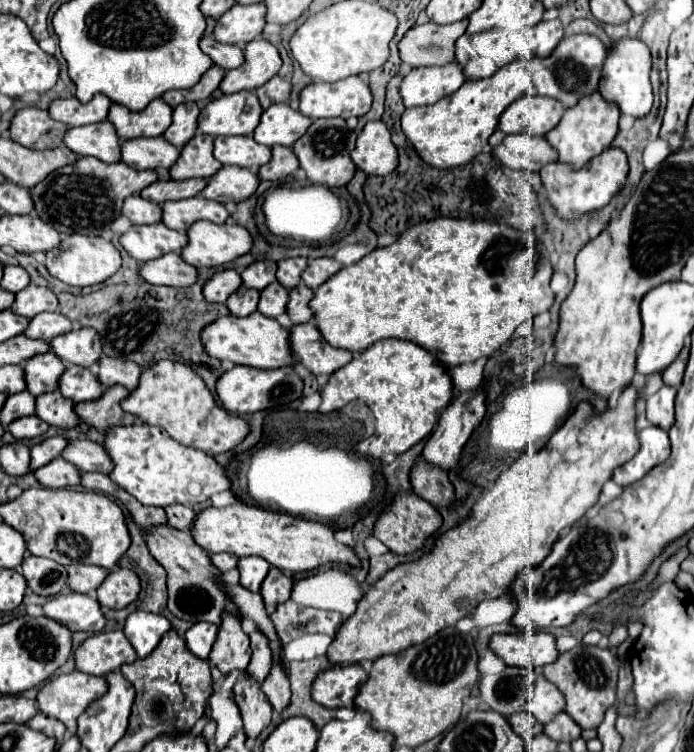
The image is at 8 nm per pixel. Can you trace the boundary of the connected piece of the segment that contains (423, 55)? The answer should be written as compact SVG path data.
M468 22L452 24L416 24L398 42L400 58L410 68L442 66L454 60L454 42L466 30Z

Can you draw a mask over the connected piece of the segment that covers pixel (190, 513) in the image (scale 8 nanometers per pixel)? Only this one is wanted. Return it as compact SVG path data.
M174 504L172 508L164 508L166 514L168 514L168 524L176 530L192 530L194 526L194 520L196 520L196 514L192 508L186 508L186 506L180 506L180 504Z

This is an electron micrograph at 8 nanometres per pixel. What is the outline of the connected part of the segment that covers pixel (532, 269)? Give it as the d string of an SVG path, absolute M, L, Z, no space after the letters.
M436 218L408 228L386 248L376 248L358 264L342 268L326 280L310 302L320 334L336 348L364 352L378 340L400 338L436 354L442 364L456 366L488 358L504 346L516 328L536 314L550 310L554 294L550 290L552 264L540 258L534 232L520 232L508 224L460 218Z

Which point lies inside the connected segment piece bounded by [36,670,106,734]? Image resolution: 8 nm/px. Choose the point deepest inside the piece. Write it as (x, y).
(65, 697)

